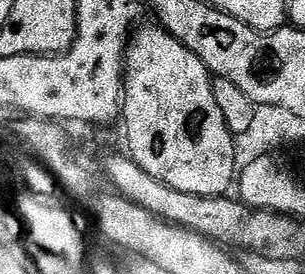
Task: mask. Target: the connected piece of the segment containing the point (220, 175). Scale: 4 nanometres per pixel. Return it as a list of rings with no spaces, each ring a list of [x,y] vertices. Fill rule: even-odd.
[[[141,25],[129,37],[128,50],[124,53],[122,123],[124,138],[128,141],[127,153],[146,173],[170,188],[178,188],[178,192],[211,198],[227,195],[228,185],[231,182],[233,185],[238,170],[234,164],[237,143],[228,131],[222,112],[218,112],[212,92],[213,75],[209,74],[206,64],[202,64],[202,60],[198,60],[198,56],[194,56],[194,52],[190,52],[190,48],[186,48],[174,35],[168,34],[159,25],[151,25]]]

